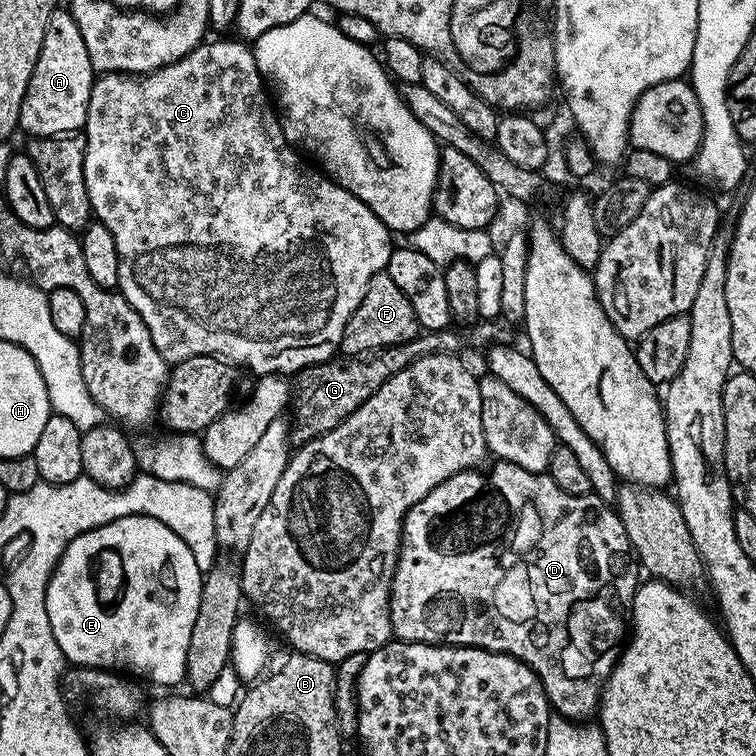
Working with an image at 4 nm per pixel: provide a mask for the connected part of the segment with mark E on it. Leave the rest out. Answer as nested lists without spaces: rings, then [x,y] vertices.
[[[127,516],[118,518],[106,526],[98,526],[89,532],[83,532],[74,542],[66,546],[60,556],[52,577],[48,580],[46,594],[46,614],[50,614],[50,630],[54,630],[54,638],[62,650],[65,661],[69,665],[81,668],[99,668],[101,670],[121,670],[137,672],[156,684],[184,684],[188,675],[186,652],[190,650],[190,634],[194,634],[194,618],[198,618],[198,602],[200,601],[200,586],[202,573],[198,562],[194,562],[194,554],[170,526],[158,522],[149,516]]]

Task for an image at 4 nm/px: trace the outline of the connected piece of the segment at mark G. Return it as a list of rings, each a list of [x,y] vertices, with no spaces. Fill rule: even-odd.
[[[452,330],[425,331],[405,344],[393,344],[388,348],[379,349],[369,359],[352,356],[345,363],[338,362],[339,360],[315,363],[309,380],[298,392],[298,402],[294,410],[296,424],[293,423],[290,430],[291,441],[295,445],[302,446],[341,427],[346,418],[351,419],[360,410],[358,409],[360,406],[375,397],[377,390],[384,383],[399,375],[402,369],[413,364],[418,357],[428,356],[431,352],[455,349],[452,348],[455,344],[456,336]]]

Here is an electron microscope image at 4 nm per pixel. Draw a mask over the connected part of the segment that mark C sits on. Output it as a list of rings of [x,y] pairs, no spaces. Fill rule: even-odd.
[[[233,39],[216,40],[213,44],[200,43],[182,59],[141,75],[139,78],[129,74],[100,74],[93,79],[88,113],[82,129],[82,139],[84,141],[86,190],[92,203],[95,219],[107,226],[110,234],[118,234],[120,240],[138,240],[136,244],[140,244],[140,246],[142,246],[142,240],[146,240],[146,246],[181,240],[200,241],[200,243],[228,241],[230,244],[256,246],[267,243],[267,228],[276,228],[276,232],[280,232],[280,224],[284,224],[284,212],[308,212],[308,216],[332,216],[332,224],[328,224],[325,228],[336,228],[336,240],[340,240],[340,244],[336,244],[336,240],[332,240],[332,264],[336,264],[336,276],[340,276],[340,288],[344,288],[344,296],[340,296],[340,304],[336,304],[336,312],[344,312],[344,316],[351,316],[348,308],[352,308],[352,304],[362,302],[370,278],[385,271],[388,267],[388,259],[392,253],[390,243],[388,244],[388,239],[390,239],[388,228],[381,224],[378,217],[369,210],[367,204],[361,204],[359,198],[347,190],[342,190],[340,185],[329,179],[327,175],[316,180],[316,192],[312,192],[312,196],[316,196],[316,204],[312,204],[312,196],[308,196],[308,176],[304,176],[309,165],[305,161],[300,161],[299,154],[288,145],[289,137],[286,135],[281,121],[280,124],[276,121],[276,116],[272,113],[271,106],[268,105],[268,96],[264,93],[266,80],[260,67],[256,64],[251,47],[239,39]]]

